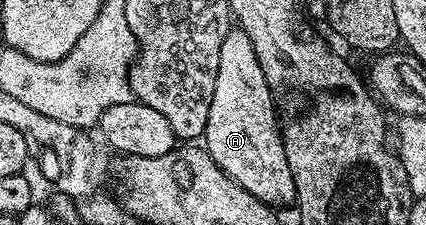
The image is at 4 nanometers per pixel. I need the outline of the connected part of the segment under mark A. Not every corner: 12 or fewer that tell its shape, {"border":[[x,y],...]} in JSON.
{"border":[[240,27],[220,49],[206,152],[267,206],[293,205],[275,93]]}

